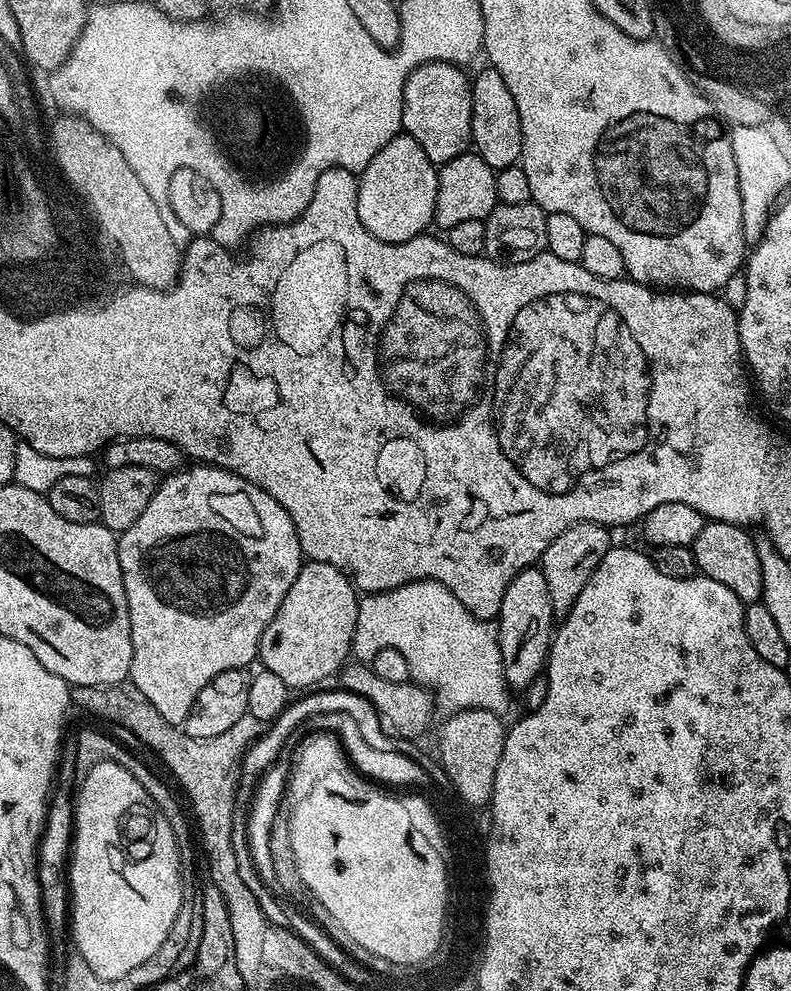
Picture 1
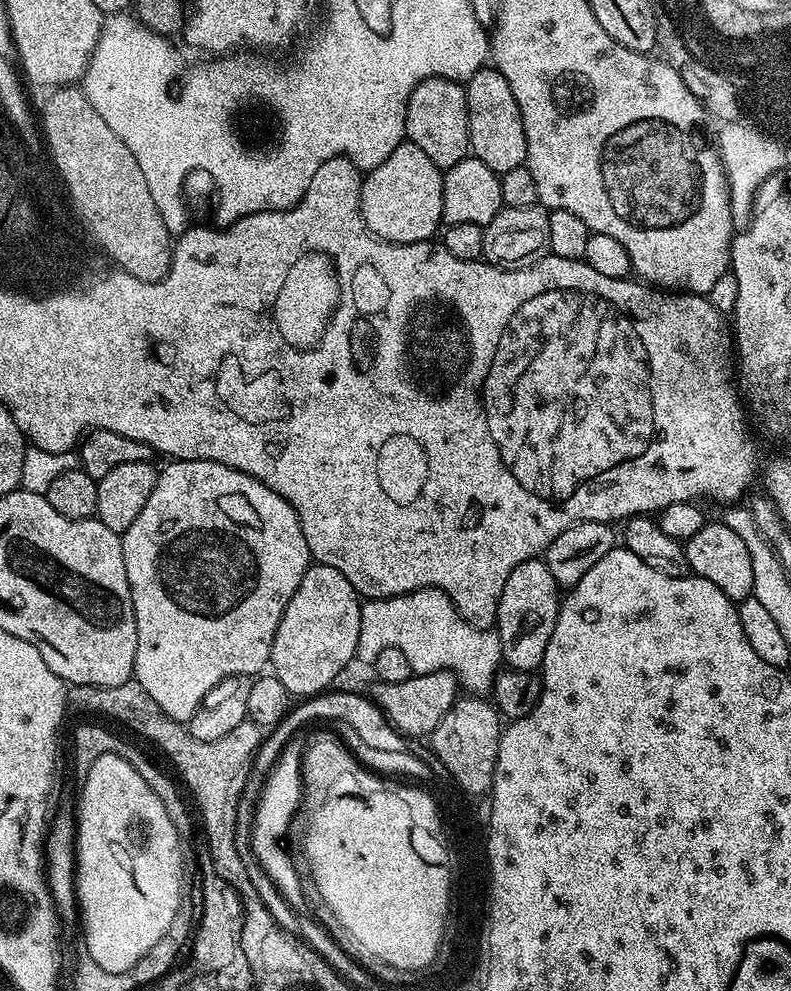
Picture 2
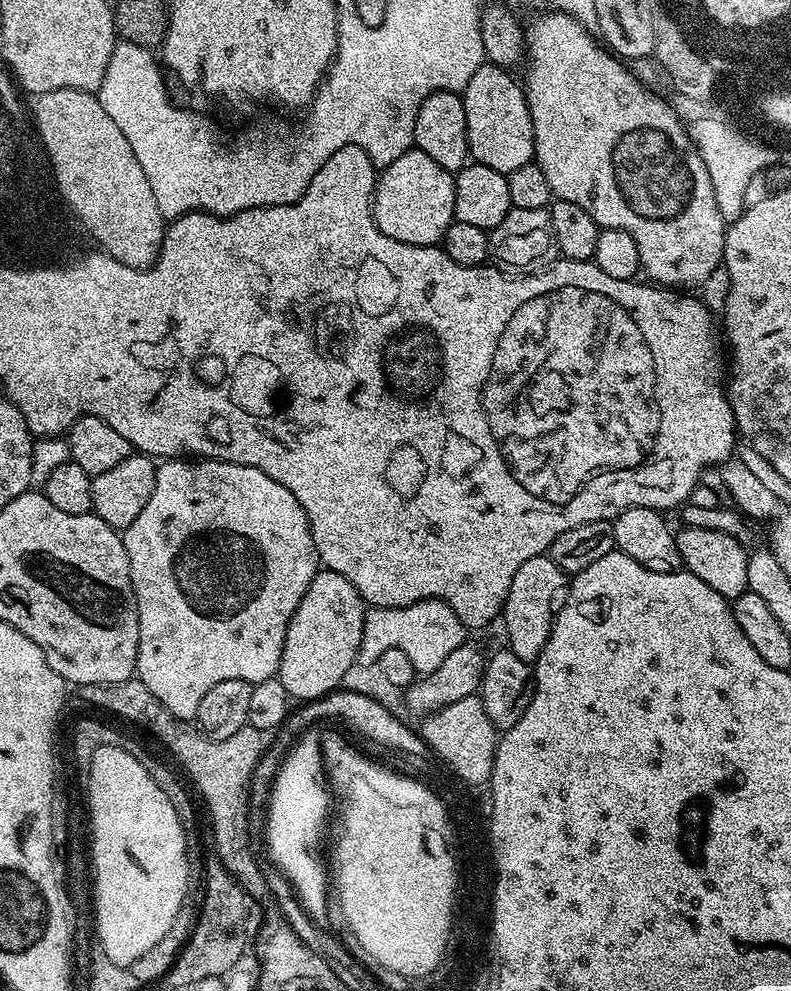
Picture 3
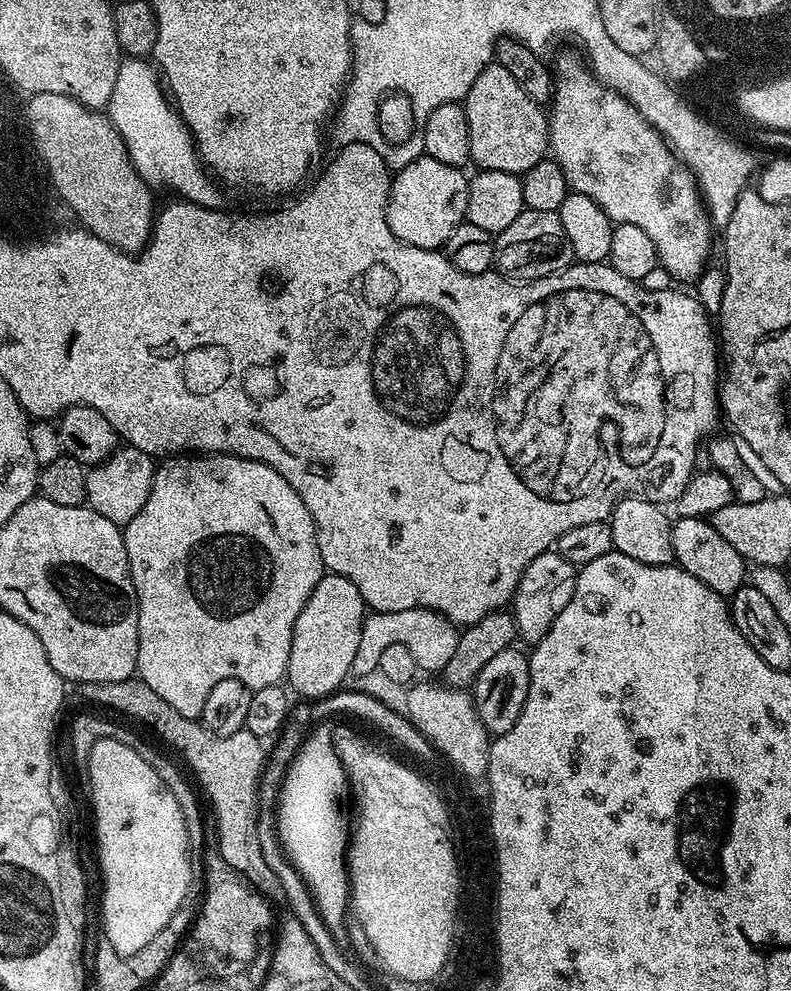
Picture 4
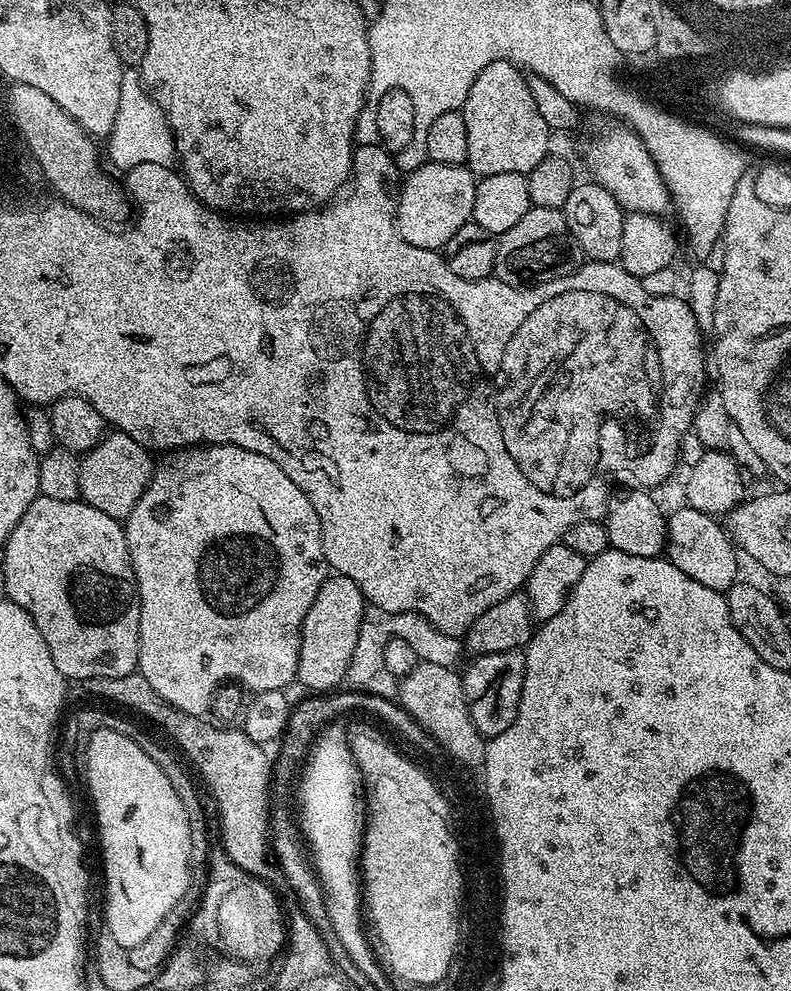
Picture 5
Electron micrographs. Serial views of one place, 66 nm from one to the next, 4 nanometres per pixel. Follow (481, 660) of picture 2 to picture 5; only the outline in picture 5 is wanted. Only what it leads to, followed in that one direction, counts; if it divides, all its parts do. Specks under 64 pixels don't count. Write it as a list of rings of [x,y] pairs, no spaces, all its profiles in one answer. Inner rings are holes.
[[[398,612],[385,615],[384,620],[376,621],[372,618],[365,619],[364,625],[358,630],[358,642],[354,645],[354,654],[350,657],[350,666],[346,677],[347,683],[352,686],[368,686],[376,675],[381,675],[382,665],[380,655],[386,646],[386,642],[392,636],[394,638],[403,638],[407,644],[418,654],[421,662],[433,664],[434,666],[453,667],[462,652],[462,644],[457,637],[447,636],[442,630],[438,630],[424,616],[416,612]]]

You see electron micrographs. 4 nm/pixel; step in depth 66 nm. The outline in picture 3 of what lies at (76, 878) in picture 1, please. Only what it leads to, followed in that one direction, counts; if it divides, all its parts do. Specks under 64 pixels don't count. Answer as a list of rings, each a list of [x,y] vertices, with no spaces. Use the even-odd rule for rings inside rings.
[[[103,745],[93,750],[92,759],[86,764],[86,768],[88,768],[88,808],[92,811],[92,822],[90,818],[90,876],[93,876],[92,888],[96,891],[94,936],[98,941],[99,951],[104,952],[106,958],[110,958],[110,962],[121,966],[134,962],[142,954],[146,954],[146,950],[150,950],[150,946],[154,946],[154,942],[158,942],[162,938],[162,934],[166,934],[166,930],[170,930],[182,902],[188,895],[188,878],[190,875],[188,871],[190,840],[180,824],[180,819],[170,802],[170,798],[166,798],[166,794],[162,794],[162,786],[158,786],[158,782],[154,782],[154,778],[150,778],[146,766],[140,767],[140,764],[136,764],[136,760],[132,760],[132,756],[124,756],[124,753],[126,752],[116,752],[116,748],[107,748]]]

